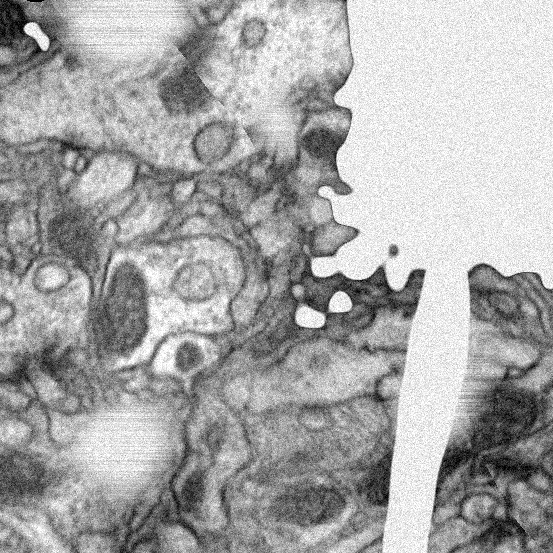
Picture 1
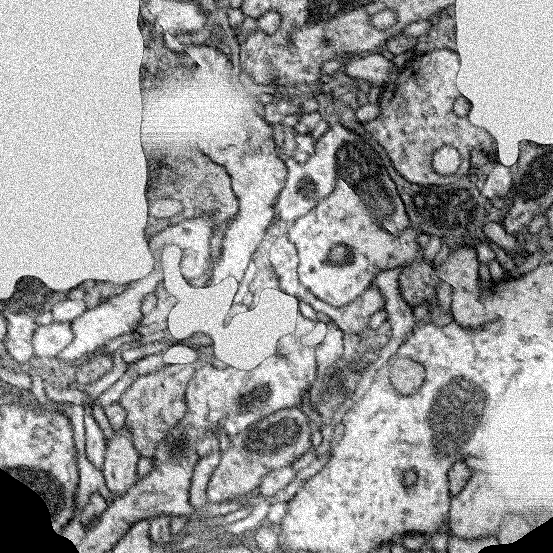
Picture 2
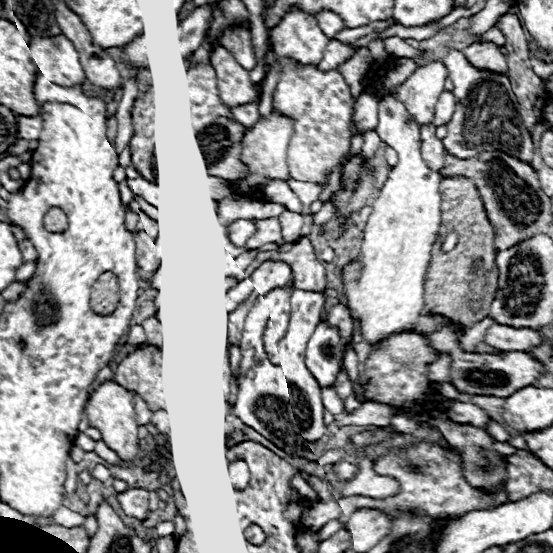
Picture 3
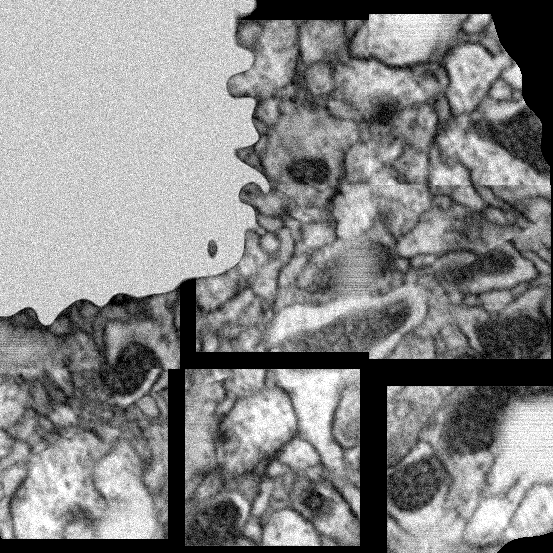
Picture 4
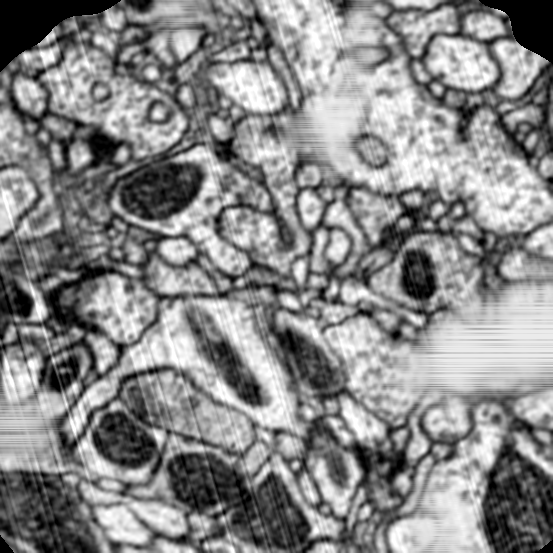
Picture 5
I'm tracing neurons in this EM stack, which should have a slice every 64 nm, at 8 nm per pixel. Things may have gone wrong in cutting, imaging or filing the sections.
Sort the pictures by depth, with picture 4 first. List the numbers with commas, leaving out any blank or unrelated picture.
4, 5, 3, 1, 2

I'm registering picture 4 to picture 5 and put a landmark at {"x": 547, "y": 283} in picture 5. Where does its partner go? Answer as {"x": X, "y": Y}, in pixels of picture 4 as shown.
{"x": 354, "y": 49}

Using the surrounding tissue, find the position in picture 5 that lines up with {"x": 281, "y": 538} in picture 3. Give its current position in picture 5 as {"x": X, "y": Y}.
{"x": 79, "y": 116}

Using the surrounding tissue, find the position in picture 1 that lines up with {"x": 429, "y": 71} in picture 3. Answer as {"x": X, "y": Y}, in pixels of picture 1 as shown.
{"x": 518, "y": 352}

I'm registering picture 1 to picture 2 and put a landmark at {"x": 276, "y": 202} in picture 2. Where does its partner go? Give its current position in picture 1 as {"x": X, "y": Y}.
{"x": 219, "y": 361}

